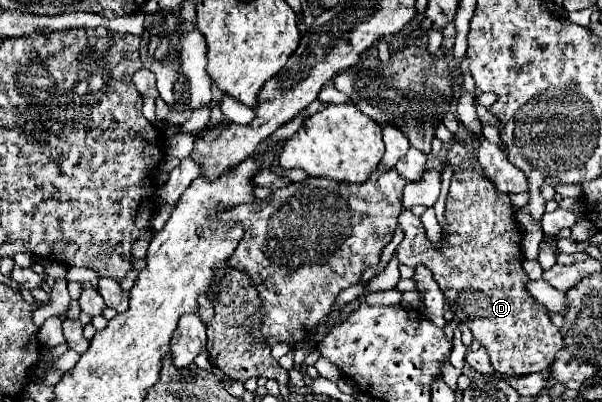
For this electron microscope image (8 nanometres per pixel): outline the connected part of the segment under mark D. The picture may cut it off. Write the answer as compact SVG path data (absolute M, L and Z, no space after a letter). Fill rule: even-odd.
M456 171L450 183L450 195L446 199L446 219L450 223L446 245L430 245L420 219L412 211L404 209L398 219L404 239L396 249L396 257L402 265L416 267L418 263L422 263L432 269L434 281L440 285L452 311L470 327L474 339L478 339L482 347L486 347L494 371L506 375L530 375L550 367L556 353L562 349L562 335L554 327L548 309L536 303L526 291L528 277L522 271L522 235L516 227L512 213L514 211L508 195L498 191L494 183L490 183L490 179L486 179L478 171Z

